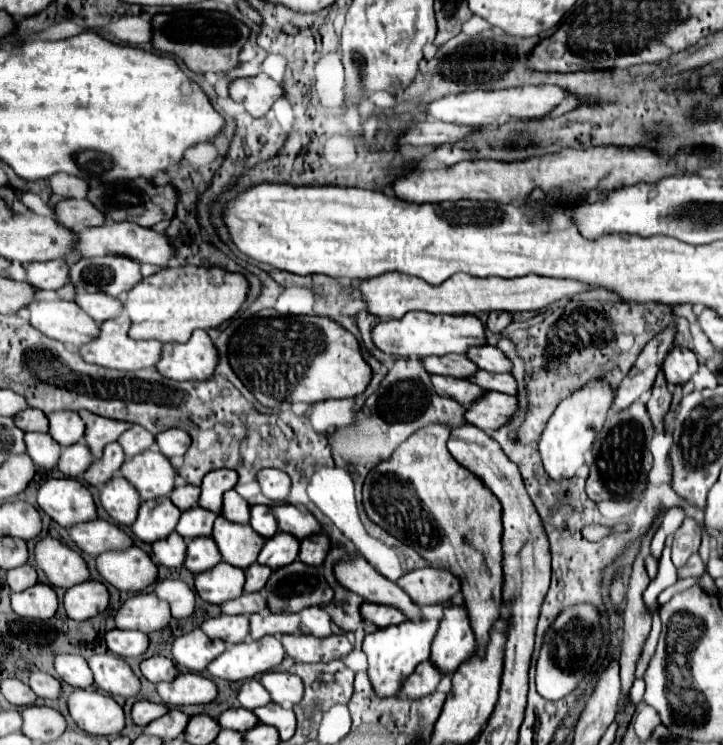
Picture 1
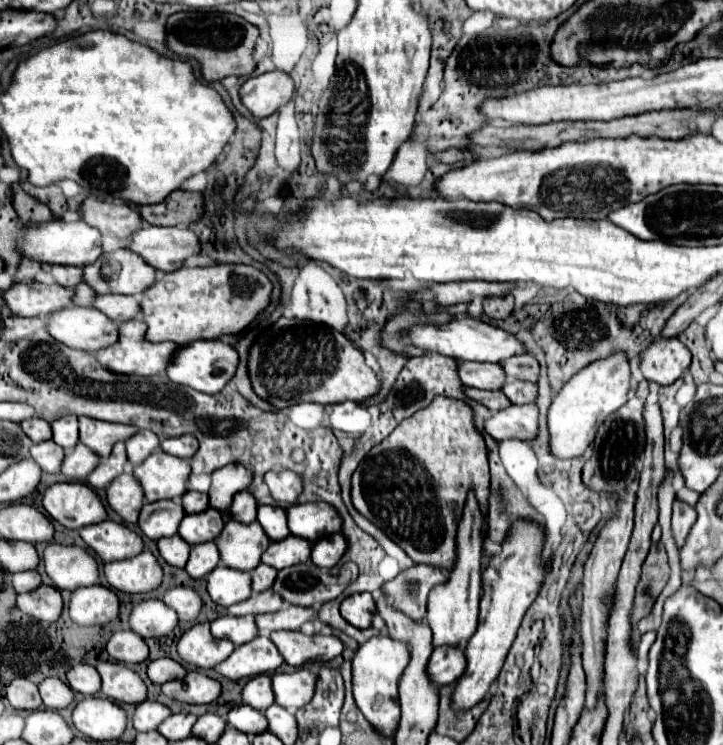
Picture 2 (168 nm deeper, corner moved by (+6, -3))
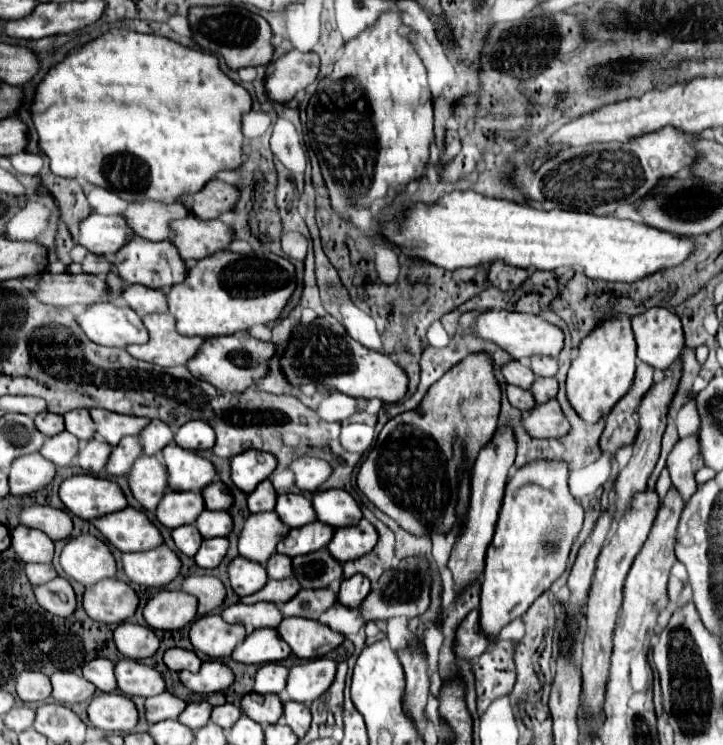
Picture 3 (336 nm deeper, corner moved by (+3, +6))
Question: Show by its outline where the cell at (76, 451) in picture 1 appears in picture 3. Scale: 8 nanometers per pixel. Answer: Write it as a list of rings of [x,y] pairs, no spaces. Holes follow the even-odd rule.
[[[93,438],[85,444],[81,444],[79,450],[79,466],[87,472],[87,474],[95,474],[95,476],[103,476],[103,464],[107,464],[107,456],[111,454],[111,444]]]

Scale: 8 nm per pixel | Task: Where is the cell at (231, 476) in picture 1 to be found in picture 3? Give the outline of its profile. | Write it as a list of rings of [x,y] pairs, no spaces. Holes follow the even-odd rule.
[[[241,452],[231,460],[231,478],[245,494],[253,492],[263,478],[269,478],[275,470],[275,456],[269,452]]]

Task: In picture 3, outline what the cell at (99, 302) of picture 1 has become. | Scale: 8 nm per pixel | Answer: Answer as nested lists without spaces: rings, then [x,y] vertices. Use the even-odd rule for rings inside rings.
[[[143,284],[125,286],[123,294],[127,306],[131,306],[139,316],[153,312],[167,312],[167,294],[163,290],[147,288]]]

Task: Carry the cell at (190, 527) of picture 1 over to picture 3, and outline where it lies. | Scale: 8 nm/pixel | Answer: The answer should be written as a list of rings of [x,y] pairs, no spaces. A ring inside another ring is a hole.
[[[203,510],[197,518],[197,528],[203,538],[217,538],[217,536],[229,536],[233,530],[233,518],[229,512],[213,512]]]

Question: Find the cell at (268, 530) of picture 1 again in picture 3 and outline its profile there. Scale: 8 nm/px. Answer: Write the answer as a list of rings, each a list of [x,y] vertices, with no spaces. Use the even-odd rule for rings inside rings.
[[[303,494],[279,496],[275,512],[291,528],[299,528],[299,526],[305,526],[315,520],[315,508],[311,508],[311,498],[303,496]]]

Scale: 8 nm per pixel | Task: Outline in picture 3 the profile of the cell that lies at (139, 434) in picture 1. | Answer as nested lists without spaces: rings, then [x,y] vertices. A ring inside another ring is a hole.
[[[151,420],[151,424],[139,434],[143,452],[149,456],[159,454],[171,440],[173,440],[173,430],[169,424],[165,424],[163,420]]]

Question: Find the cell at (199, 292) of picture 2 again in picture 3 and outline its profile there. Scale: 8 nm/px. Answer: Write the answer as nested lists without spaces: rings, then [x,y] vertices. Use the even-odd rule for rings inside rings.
[[[221,250],[197,262],[187,262],[187,278],[167,290],[169,312],[185,336],[225,336],[249,330],[255,324],[275,322],[293,296],[295,266],[277,254],[235,254]]]

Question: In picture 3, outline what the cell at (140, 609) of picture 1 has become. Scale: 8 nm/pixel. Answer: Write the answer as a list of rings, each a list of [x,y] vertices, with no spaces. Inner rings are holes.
[[[161,590],[147,602],[143,616],[151,628],[179,630],[195,620],[197,600],[183,590]]]

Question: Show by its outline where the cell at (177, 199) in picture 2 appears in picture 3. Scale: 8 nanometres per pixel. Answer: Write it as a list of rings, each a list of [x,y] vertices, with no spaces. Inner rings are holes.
[[[211,180],[201,192],[179,198],[189,214],[201,220],[213,220],[225,212],[231,212],[235,208],[235,200],[239,200],[239,188],[223,180]]]

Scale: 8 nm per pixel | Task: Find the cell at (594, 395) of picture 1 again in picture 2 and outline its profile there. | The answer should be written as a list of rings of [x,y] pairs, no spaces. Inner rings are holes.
[[[624,353],[610,355],[606,359],[594,361],[582,371],[578,371],[572,381],[568,381],[560,393],[554,397],[548,409],[548,433],[550,433],[550,453],[558,459],[582,457],[588,445],[594,441],[600,421],[622,407],[628,401],[630,391],[630,365]]]

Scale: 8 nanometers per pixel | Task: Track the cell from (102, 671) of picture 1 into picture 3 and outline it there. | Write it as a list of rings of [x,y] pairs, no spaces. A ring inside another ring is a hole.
[[[129,658],[117,662],[115,676],[117,676],[119,690],[127,696],[149,698],[165,692],[165,680],[157,670]]]

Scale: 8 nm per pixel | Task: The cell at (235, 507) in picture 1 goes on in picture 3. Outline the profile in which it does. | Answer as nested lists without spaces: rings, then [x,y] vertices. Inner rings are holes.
[[[263,480],[247,498],[249,510],[251,512],[265,512],[265,510],[273,510],[275,508],[275,500],[277,500],[277,492],[273,488],[273,484],[269,480]]]

